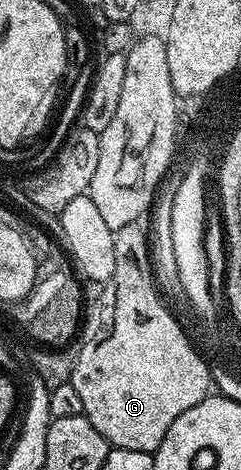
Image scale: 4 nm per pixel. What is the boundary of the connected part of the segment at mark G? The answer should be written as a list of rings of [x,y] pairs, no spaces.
[[[134,223],[127,227],[119,227],[113,234],[113,242],[115,243],[115,271],[111,271],[111,279],[104,282],[105,290],[99,298],[99,305],[102,305],[101,318],[98,319],[98,325],[89,333],[89,338],[77,349],[77,362],[73,368],[71,384],[75,387],[75,392],[79,394],[79,400],[83,403],[83,416],[91,423],[91,427],[95,427],[95,431],[99,431],[99,435],[103,435],[103,439],[107,439],[110,446],[114,449],[126,449],[127,451],[143,451],[144,453],[154,454],[157,452],[159,443],[163,443],[163,439],[167,435],[167,431],[171,431],[171,423],[175,423],[175,419],[179,419],[179,415],[183,415],[183,411],[191,411],[191,407],[195,407],[195,403],[199,403],[205,397],[210,396],[211,386],[206,382],[205,369],[202,368],[201,361],[194,357],[190,352],[188,345],[185,343],[182,322],[172,324],[170,316],[172,315],[168,306],[162,300],[161,294],[158,293],[157,285],[153,278],[153,265],[150,261],[150,238],[141,230],[140,224]]]

